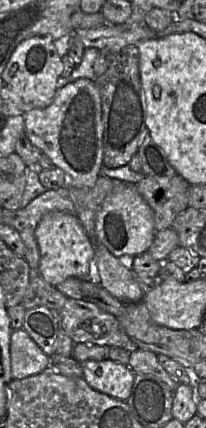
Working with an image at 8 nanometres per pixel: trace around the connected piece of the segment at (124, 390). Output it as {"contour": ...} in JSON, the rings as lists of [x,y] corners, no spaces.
{"contour":[[[86,360],[81,363],[88,385],[115,399],[125,401],[131,392],[135,373],[129,366],[110,360]]]}

